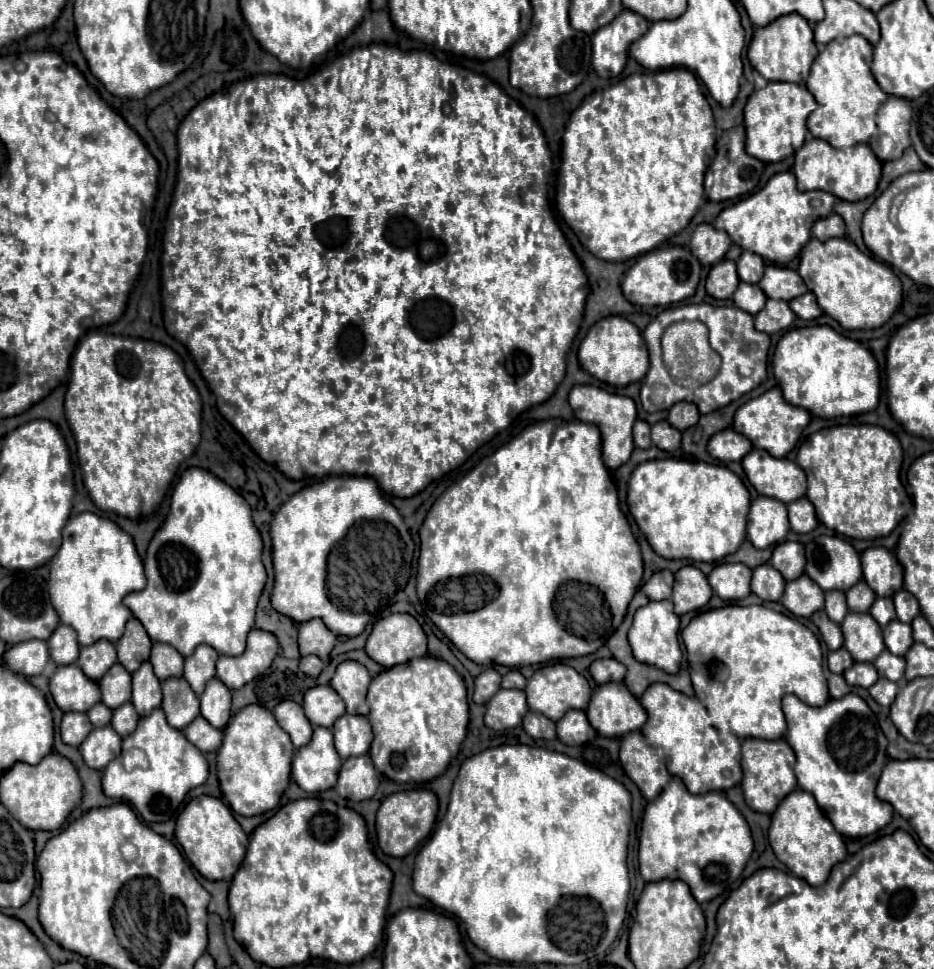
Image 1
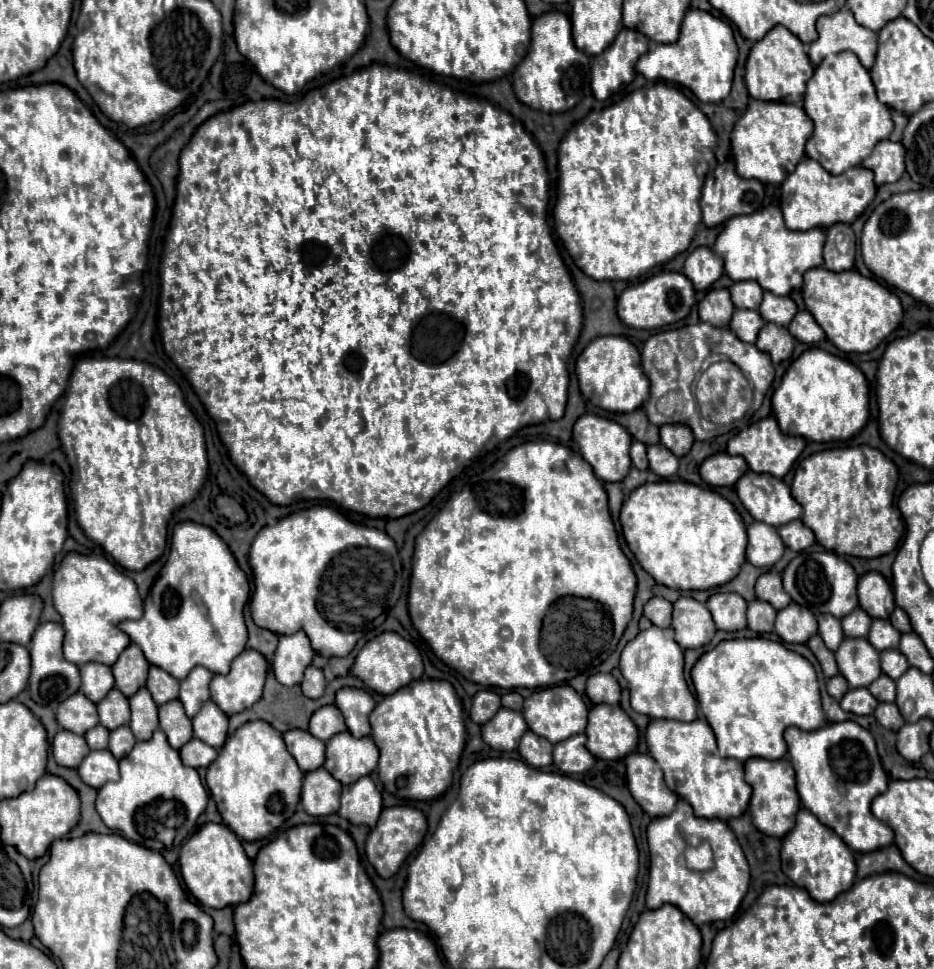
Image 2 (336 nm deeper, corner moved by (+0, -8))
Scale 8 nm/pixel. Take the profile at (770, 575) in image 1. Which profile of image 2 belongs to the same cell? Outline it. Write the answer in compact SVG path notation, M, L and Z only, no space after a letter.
M754 599L748 603L748 627L758 633L774 631L776 621L776 609L770 603L764 603L762 599Z

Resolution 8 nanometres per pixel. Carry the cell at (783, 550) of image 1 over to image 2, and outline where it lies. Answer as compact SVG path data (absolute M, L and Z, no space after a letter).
M768 571L758 577L756 597L762 601L768 601L774 609L784 609L792 601L792 597L784 591L782 573L776 573L776 571Z

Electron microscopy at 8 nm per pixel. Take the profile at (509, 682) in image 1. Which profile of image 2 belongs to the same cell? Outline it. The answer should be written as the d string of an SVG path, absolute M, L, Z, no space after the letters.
M514 691L502 695L502 705L508 707L508 709L514 709L514 711L522 711L522 701L524 701L522 695L518 695Z

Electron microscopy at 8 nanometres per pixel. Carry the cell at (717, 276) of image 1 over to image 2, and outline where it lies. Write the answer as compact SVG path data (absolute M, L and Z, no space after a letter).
M712 289L698 303L698 309L700 321L712 323L714 327L728 327L734 313L734 303L728 295L728 289Z

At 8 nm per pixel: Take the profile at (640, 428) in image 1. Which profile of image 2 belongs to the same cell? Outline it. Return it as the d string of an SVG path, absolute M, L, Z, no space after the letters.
M634 441L630 447L630 457L634 467L638 469L648 469L648 459L646 459L646 445L640 441Z

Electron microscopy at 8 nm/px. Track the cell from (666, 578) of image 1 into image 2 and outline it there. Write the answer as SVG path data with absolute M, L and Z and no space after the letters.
M652 597L644 605L644 615L658 627L670 627L672 619L672 603L666 601L664 597Z

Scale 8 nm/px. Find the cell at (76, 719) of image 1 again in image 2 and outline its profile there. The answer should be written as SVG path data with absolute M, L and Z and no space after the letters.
M58 731L52 741L52 753L58 765L76 769L84 755L88 755L90 747L86 745L86 739L82 735L72 735L72 731Z

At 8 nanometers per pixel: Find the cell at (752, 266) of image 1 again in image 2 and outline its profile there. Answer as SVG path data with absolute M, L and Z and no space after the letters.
M736 281L730 287L732 303L740 309L758 309L762 299L762 287L756 281Z

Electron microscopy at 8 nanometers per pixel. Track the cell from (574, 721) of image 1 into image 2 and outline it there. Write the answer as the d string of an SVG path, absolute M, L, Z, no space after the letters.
M584 733L572 735L554 745L554 765L568 775L584 773L594 765L594 757L586 749Z

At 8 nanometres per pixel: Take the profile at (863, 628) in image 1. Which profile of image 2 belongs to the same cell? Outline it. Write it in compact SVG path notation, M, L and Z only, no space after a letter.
M844 639L836 649L836 661L840 675L844 675L850 687L868 687L882 675L880 655L868 643L868 639Z

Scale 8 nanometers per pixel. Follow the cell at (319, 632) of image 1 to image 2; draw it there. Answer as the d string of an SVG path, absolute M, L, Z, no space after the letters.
M302 631L294 635L282 635L272 661L276 679L282 685L300 683L304 669L312 663L312 657L314 657L314 651L308 643L308 637Z

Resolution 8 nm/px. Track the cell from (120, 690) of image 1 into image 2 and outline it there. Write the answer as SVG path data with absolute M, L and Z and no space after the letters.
M112 687L112 691L108 691L108 695L98 703L98 715L100 723L110 731L120 725L126 725L130 721L128 697L120 689Z

